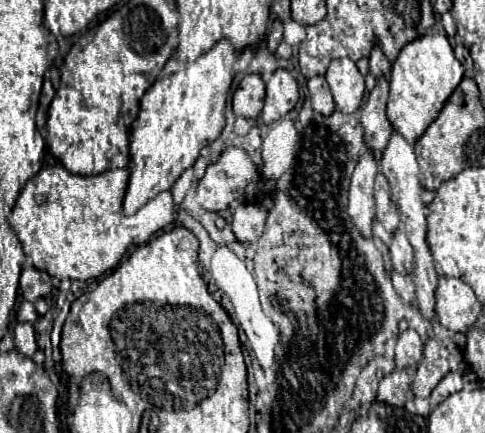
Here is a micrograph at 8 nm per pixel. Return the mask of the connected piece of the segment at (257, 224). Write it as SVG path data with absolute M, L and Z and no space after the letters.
M237 206L231 218L231 230L235 240L239 242L257 242L265 230L265 220L267 220L267 212L257 206Z

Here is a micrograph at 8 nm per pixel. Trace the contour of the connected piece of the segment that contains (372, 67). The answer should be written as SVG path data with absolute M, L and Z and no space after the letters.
M377 44L369 52L369 72L375 78L389 74L389 62L387 62L387 58L383 56L383 52L381 52L381 48Z

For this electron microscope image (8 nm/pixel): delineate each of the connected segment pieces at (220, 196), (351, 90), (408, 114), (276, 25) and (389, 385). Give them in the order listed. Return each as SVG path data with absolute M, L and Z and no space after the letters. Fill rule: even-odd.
M229 146L225 148L215 162L211 162L205 170L205 176L201 178L199 186L197 186L197 202L203 210L209 212L223 212L227 210L231 204L239 204L239 202L257 202L263 204L263 200L269 196L269 192L263 190L265 186L265 176L261 176L261 170L251 162L249 154L243 148L237 146ZM253 192L253 198L249 198Z
M349 58L331 60L325 72L325 80L329 84L329 90L335 100L335 108L339 112L351 114L361 106L365 82L353 60Z
M427 32L425 36L417 36L401 48L397 60L391 68L391 82L389 82L389 102L387 102L387 120L391 126L409 142L413 144L415 138L425 130L427 122L437 114L443 100L451 94L451 90L463 78L463 66L455 58L449 40L441 34Z
M273 20L271 30L269 30L269 34L267 34L267 50L269 50L269 52L275 52L279 40L281 40L281 22L279 22L279 20Z
M395 368L391 374L383 376L383 380L379 382L379 390L377 396L381 402L389 402L393 406L403 406L407 400L407 392L411 388L411 374L413 370L399 370Z

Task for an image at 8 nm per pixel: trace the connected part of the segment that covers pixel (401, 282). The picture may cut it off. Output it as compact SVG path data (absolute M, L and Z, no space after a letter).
M393 270L391 272L391 280L393 280L393 286L395 286L397 294L403 298L403 302L413 302L413 298L415 298L415 286L413 286L411 276Z

